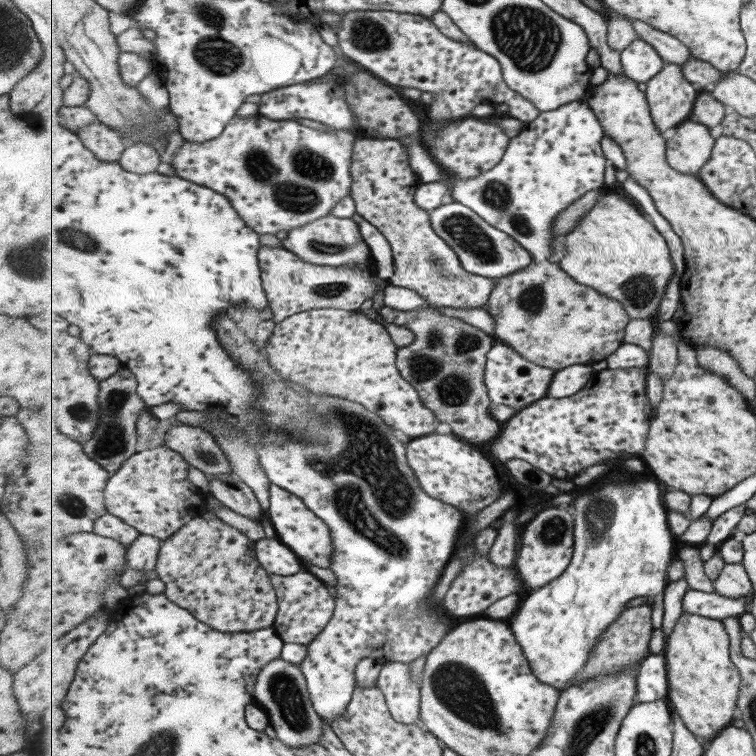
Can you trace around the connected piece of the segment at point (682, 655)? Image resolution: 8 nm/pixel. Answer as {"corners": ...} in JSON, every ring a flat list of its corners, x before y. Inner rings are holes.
{"corners":[[683,612,667,640,668,702,684,718,691,732,706,741,731,726,744,678,732,661,730,634,724,621]]}

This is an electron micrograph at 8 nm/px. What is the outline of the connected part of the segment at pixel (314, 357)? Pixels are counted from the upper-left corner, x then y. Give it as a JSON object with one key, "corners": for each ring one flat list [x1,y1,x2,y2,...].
{"corners":[[339,308,298,312,275,324,265,349,270,363,286,381,302,389,306,388,315,395,338,397,364,405,369,411,381,416,394,430,402,431,411,439,444,430,435,412,421,402,416,386,397,368,398,346,388,328,365,314]]}

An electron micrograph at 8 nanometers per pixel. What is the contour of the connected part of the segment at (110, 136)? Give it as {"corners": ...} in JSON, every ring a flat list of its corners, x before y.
{"corners":[[96,121,78,130,77,134,105,162,119,163,124,156,127,143,122,139,121,134,109,125]]}

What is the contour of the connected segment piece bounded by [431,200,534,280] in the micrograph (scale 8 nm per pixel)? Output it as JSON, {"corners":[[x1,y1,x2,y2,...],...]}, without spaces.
{"corners":[[448,200,432,210,431,216,433,228,456,250,462,265,473,274,497,280,524,270,534,261,533,255,508,232,495,228,461,201]]}

